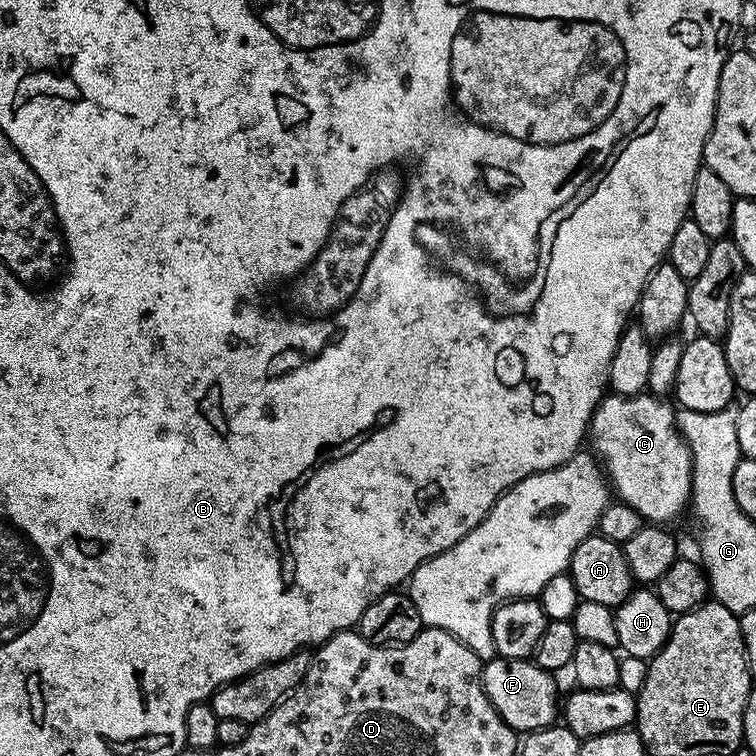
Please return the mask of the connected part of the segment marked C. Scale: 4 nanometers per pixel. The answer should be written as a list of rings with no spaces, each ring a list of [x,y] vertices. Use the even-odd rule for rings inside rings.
[[[615,394],[605,395],[599,406],[594,410],[592,421],[588,424],[587,443],[590,445],[590,451],[596,457],[603,475],[606,477],[611,491],[614,493],[615,499],[621,504],[630,506],[638,512],[645,522],[651,522],[661,526],[671,525],[671,520],[676,520],[680,515],[685,515],[686,509],[690,504],[692,494],[692,455],[688,449],[687,442],[680,436],[680,432],[676,428],[676,414],[673,405],[667,399],[653,396],[651,394],[641,394],[638,396],[618,396]]]

